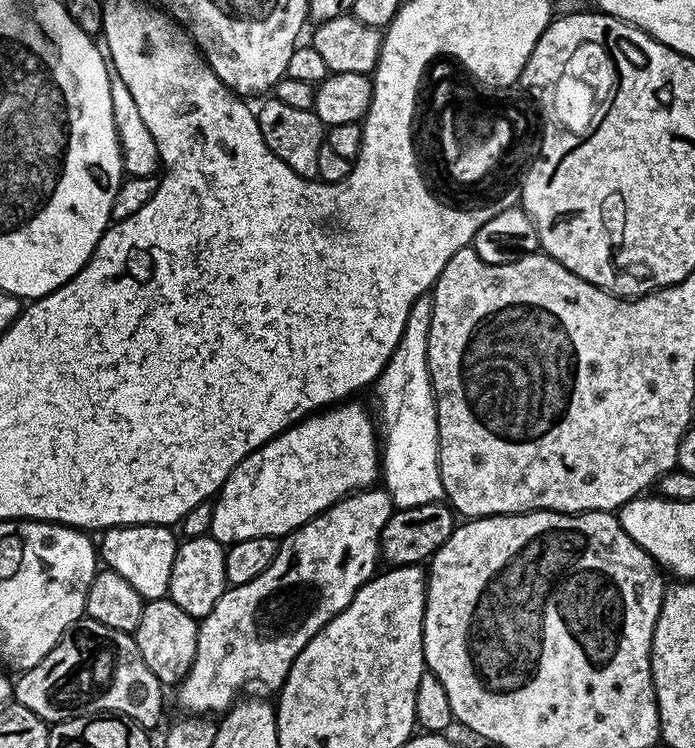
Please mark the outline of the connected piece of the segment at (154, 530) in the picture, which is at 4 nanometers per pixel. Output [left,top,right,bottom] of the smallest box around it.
[98,524,178,602]

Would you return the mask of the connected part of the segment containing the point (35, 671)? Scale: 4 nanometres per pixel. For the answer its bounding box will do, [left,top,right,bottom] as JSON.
[14,618,165,730]

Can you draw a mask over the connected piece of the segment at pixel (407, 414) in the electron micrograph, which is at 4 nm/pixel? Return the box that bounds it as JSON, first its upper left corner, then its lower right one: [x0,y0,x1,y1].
[374,295,444,510]

